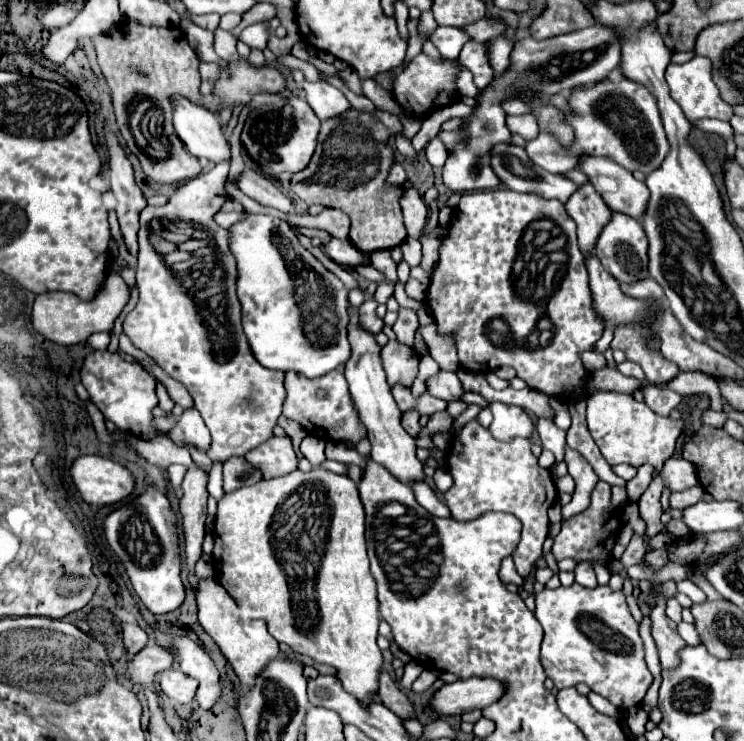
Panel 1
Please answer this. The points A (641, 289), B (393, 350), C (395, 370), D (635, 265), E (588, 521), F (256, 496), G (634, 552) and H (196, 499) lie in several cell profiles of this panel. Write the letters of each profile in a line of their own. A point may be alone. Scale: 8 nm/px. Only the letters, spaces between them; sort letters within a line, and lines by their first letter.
A
B C
D
E
F
G
H

